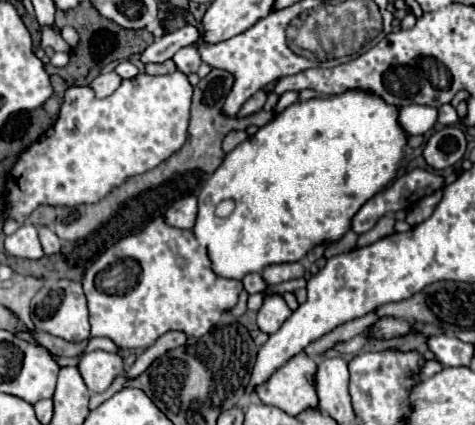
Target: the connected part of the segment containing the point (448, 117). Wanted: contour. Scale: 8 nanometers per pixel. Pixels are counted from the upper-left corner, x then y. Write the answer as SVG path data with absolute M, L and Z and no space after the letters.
M442 105L438 109L438 123L440 125L456 125L458 123L458 115L456 109L452 105Z

